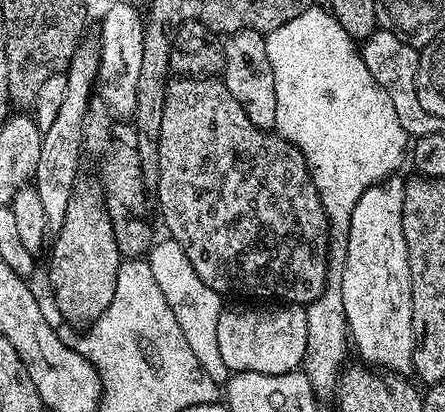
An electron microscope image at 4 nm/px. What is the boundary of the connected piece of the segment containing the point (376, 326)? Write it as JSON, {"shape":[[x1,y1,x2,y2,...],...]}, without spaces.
{"shape":[[393,175,370,186,355,204,351,213,346,259,339,270,342,305,351,344,360,352,359,360,390,373,412,373,414,331,412,330,412,280,410,279,409,249,402,230,402,206,405,203,405,180]]}

